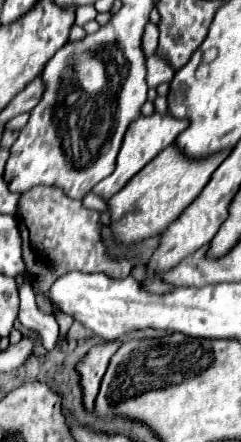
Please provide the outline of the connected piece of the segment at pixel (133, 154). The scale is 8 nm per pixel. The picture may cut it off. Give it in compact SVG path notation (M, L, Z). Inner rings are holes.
M153 114L153 116L149 116L149 118L141 116L139 120L135 120L135 124L131 124L131 128L127 130L127 136L125 136L125 140L123 140L123 148L121 148L121 152L119 152L119 160L117 160L115 172L113 172L107 180L101 180L101 182L93 188L93 192L95 192L97 196L101 196L103 200L109 200L109 198L111 198L113 194L117 194L143 166L147 166L163 148L167 148L169 144L173 144L175 138L177 138L187 126L189 126L189 120L179 120L179 118L173 118L171 114L165 114L165 118L159 116L159 114Z

